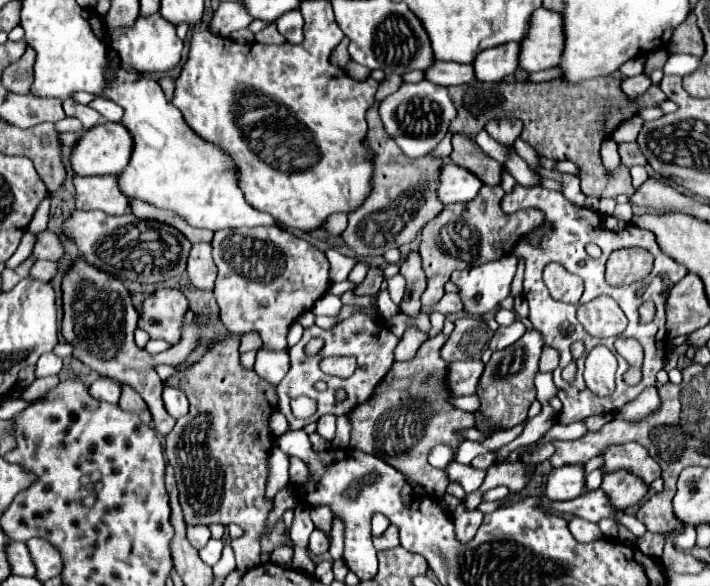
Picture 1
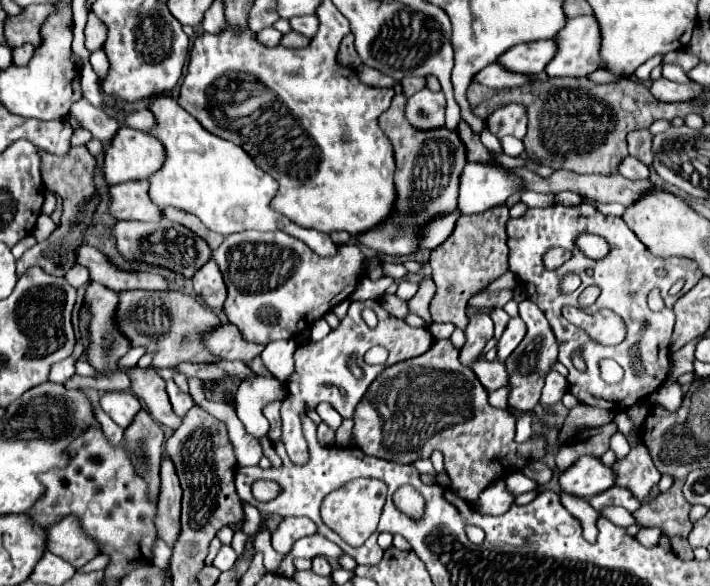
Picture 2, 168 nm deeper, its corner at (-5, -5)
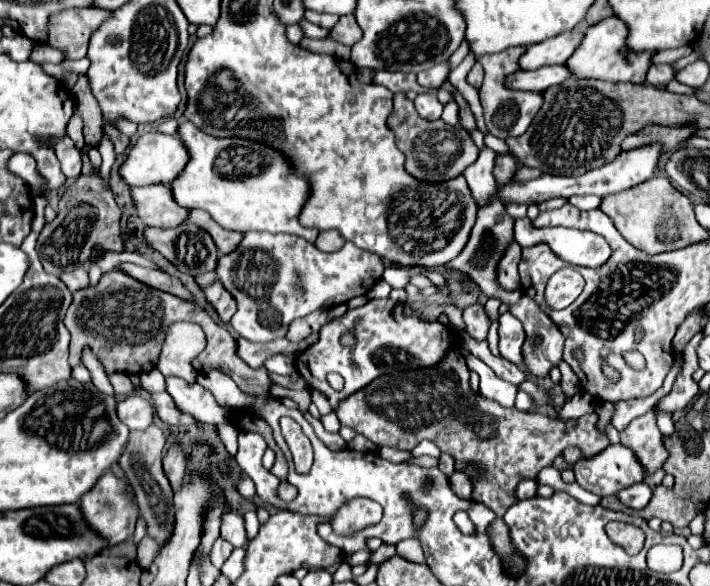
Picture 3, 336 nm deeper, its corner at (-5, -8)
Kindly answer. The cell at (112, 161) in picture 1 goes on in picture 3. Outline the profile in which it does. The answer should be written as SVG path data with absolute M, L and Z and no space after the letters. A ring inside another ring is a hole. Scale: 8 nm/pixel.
M160 132L144 134L138 138L136 146L130 148L126 162L120 168L120 174L130 186L148 186L148 184L170 184L188 164L188 150L178 136L166 136Z

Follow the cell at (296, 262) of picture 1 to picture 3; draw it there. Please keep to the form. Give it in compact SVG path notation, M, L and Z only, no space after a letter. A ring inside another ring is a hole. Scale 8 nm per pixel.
M248 232L234 252L220 256L216 272L238 304L230 322L232 328L250 342L270 342L284 338L288 324L296 318L368 294L376 280L382 278L384 268L378 254L360 250L352 242L346 242L338 252L326 254L298 236Z

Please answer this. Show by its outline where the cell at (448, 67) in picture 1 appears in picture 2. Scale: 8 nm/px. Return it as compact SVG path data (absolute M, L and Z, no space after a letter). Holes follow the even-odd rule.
M492 63L492 65L484 67L484 71L478 71L474 81L482 83L486 87L518 87L518 85L528 83L530 77L528 75L510 73L504 67L500 67L498 63Z

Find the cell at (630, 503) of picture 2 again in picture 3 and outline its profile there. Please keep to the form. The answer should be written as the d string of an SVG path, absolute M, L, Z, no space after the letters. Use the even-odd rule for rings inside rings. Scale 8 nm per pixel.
M640 482L640 484L634 484L634 486L630 486L630 488L624 488L624 490L618 494L618 498L620 498L626 506L630 506L630 508L634 508L634 510L640 510L640 508L644 508L644 506L650 502L650 498L652 498L652 488L650 488L646 482Z

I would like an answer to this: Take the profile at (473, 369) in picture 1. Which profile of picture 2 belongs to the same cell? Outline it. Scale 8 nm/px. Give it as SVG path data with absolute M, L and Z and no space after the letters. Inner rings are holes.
M480 359L478 363L472 365L472 371L476 373L476 377L480 379L482 387L492 393L500 387L504 387L508 383L508 375L506 375L506 367L504 363L500 361L486 361L486 359Z

